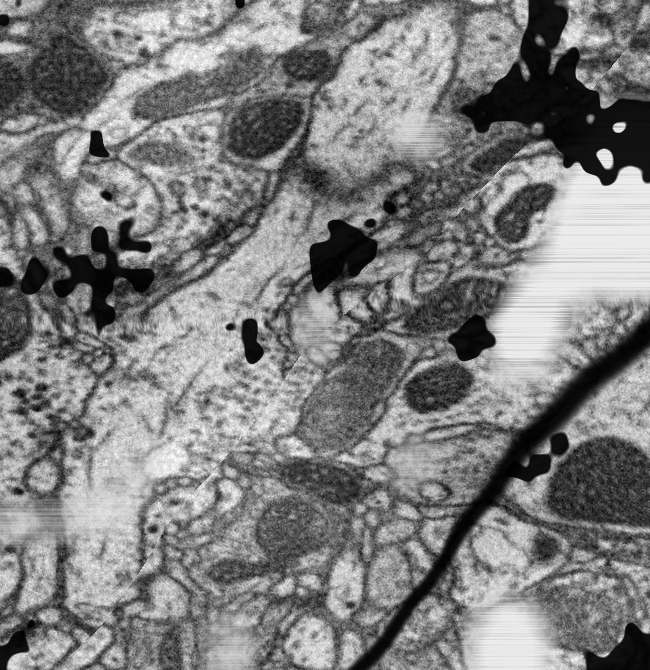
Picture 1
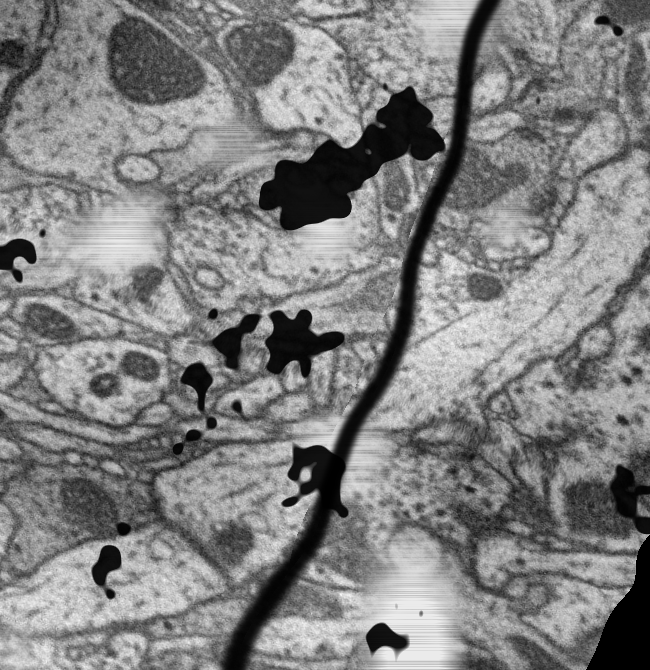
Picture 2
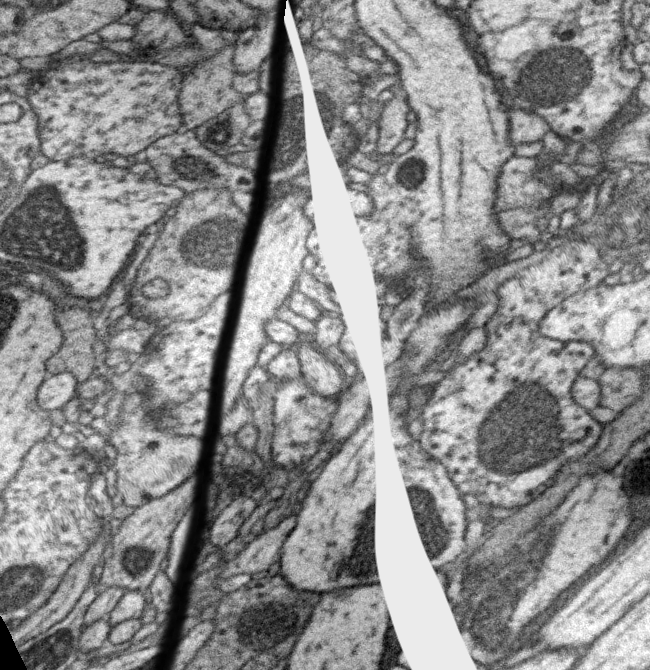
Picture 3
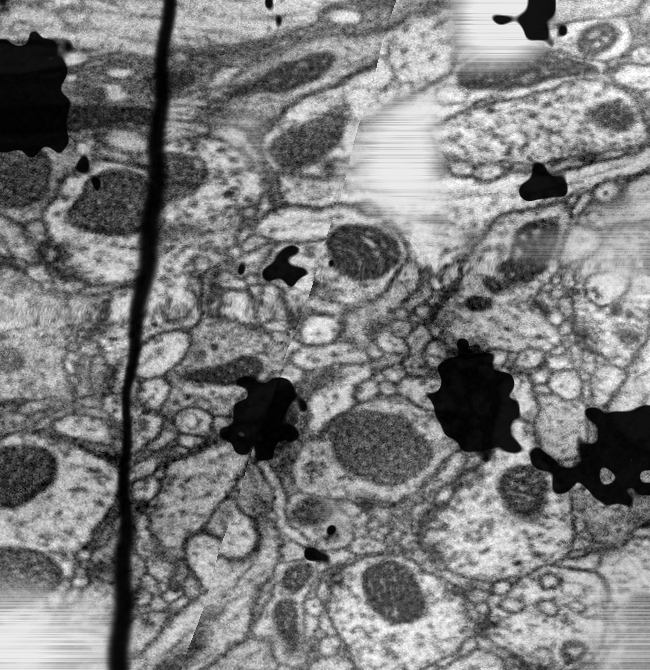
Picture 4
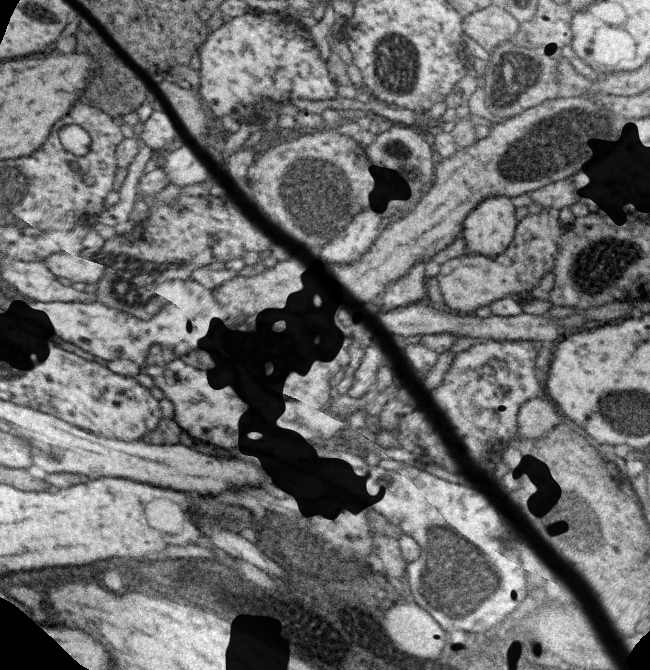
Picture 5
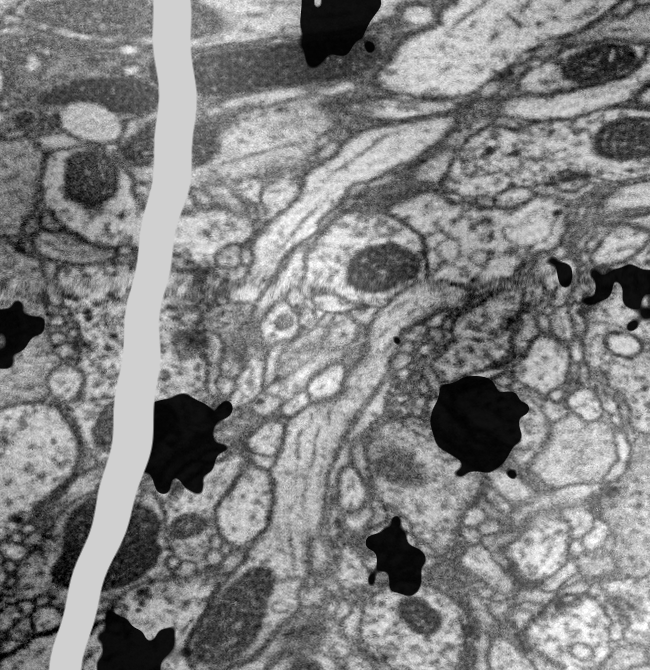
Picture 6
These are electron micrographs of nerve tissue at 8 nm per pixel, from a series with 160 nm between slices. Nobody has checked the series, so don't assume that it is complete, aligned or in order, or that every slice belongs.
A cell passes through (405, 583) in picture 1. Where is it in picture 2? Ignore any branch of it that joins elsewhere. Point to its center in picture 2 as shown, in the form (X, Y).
(441, 117)

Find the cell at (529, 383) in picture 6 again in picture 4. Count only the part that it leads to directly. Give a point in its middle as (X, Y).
(510, 515)

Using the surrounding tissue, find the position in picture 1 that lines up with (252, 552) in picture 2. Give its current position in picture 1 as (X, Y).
(308, 141)

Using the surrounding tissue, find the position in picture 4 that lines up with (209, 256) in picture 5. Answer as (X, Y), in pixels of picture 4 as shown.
(455, 299)

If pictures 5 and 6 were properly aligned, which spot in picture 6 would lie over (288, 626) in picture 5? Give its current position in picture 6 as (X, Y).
(233, 65)

